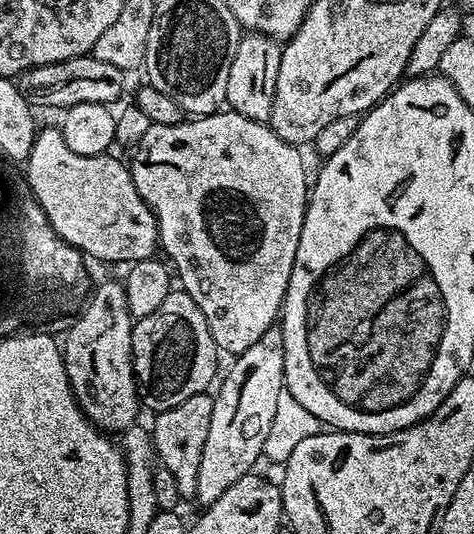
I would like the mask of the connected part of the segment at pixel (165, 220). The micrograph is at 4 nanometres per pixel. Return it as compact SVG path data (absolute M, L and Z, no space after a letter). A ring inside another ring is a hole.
M218 111L208 115L197 115L189 120L183 119L178 125L150 124L143 139L137 141L132 153L133 158L128 158L127 161L129 174L133 176L137 193L148 203L157 217L159 245L163 253L165 249L164 256L171 262L176 276L177 273L181 276L180 288L189 293L191 299L195 299L199 311L203 311L207 319L207 327L215 339L218 350L222 354L240 355L243 351L247 351L247 347L251 347L251 343L259 343L263 331L274 328L285 304L285 292L291 279L295 251L299 247L299 235L303 231L307 204L305 161L301 158L302 150L296 145L288 145L283 139L279 139L279 135L275 135L275 131L266 122L247 119L232 111Z

